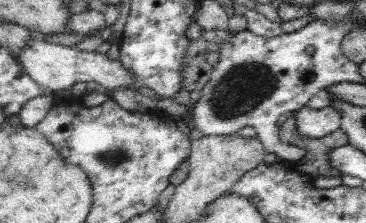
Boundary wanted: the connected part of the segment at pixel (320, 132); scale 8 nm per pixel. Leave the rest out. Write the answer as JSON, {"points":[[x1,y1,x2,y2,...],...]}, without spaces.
{"points":[[305,105,296,116,298,134,309,138,321,138,341,128,341,113,330,106,311,109]]}

